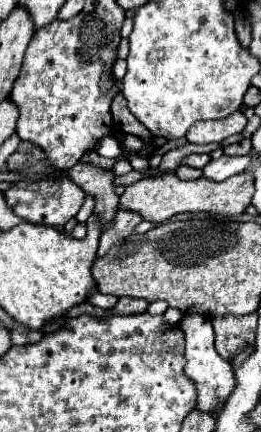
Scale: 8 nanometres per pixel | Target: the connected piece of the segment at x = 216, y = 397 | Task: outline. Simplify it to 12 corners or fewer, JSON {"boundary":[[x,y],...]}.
{"boundary":[[185,314],[185,372],[197,408],[221,410],[235,388],[233,366],[213,346],[213,326]]}

